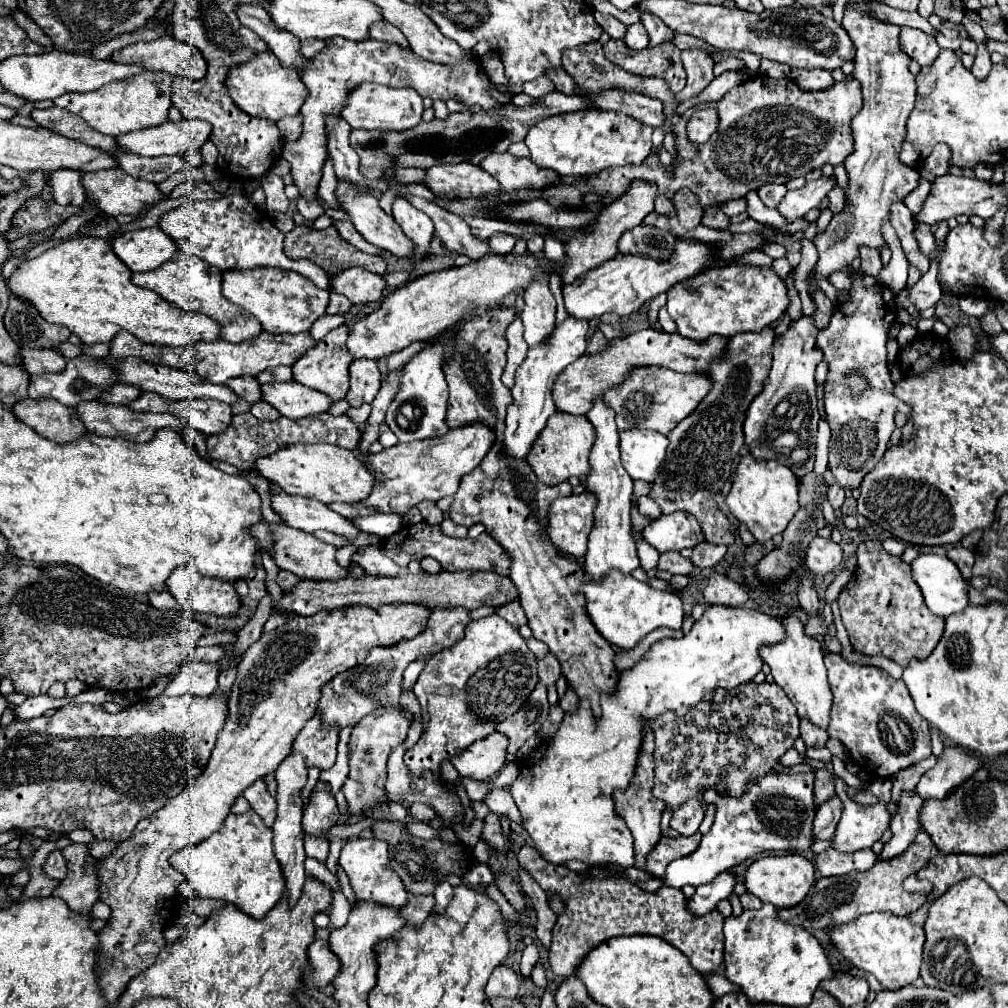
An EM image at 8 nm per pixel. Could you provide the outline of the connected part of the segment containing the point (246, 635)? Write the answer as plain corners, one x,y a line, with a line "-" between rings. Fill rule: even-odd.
265,594
257,606
257,612
255,616
239,630
239,640
235,644
235,652
243,654
251,644
255,644
259,638
261,638
261,630
263,630
263,624
267,622
269,618
269,604
271,604
271,594

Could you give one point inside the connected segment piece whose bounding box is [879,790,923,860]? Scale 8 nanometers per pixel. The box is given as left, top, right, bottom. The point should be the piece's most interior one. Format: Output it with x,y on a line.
905,824

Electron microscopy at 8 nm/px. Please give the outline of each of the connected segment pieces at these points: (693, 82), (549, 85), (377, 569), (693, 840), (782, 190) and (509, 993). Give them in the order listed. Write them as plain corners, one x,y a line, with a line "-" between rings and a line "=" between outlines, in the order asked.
687,48
681,52
683,68
687,72
685,88
675,94
675,100
683,102
697,96
713,80
713,58
705,48
=
539,76
537,80
531,80
531,82
525,82
523,84
523,92
529,94
531,98
541,98
549,92
553,92
553,82
547,78
547,76
=
369,546
369,550
355,550
351,556
353,562
359,564
359,568
363,568
367,574
373,576
387,576
387,574
409,574
407,568
397,568
393,562
389,562
389,558
377,548
377,546
=
693,834
693,836
687,836
687,838
669,838
669,836
663,836
657,844
657,848
649,854
649,860
647,860
647,870
653,872
653,876
657,878
663,878
665,876
665,868
671,860
675,858
683,858
683,856
689,856
691,852
697,850
697,844
701,840
702,834
=
765,184
757,190
757,194
765,206
775,208
781,202
781,198
787,194
787,188
783,184
=
497,966
485,986
487,998
503,996
503,998
515,998
519,992
519,974
515,974
507,966

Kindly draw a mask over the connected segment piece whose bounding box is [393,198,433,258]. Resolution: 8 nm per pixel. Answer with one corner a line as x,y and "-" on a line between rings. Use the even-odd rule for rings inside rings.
397,198
393,204
393,218
413,242
413,258
425,258
433,238
433,222
421,210
413,208
405,198

